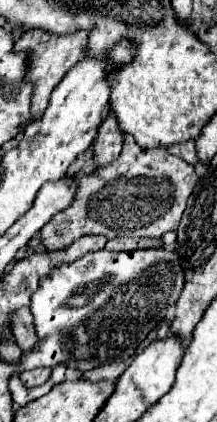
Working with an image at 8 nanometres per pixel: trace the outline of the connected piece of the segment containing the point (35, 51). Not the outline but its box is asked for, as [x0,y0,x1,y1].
[16,28,88,116]

